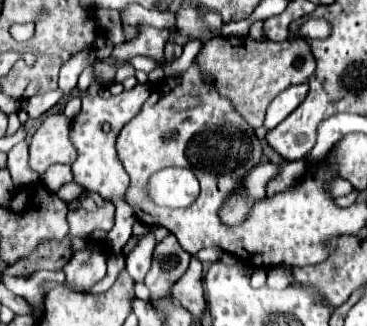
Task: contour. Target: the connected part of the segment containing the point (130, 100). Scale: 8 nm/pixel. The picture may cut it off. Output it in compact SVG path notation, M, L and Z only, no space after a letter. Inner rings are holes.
M137 83L133 89L129 91L123 91L121 95L111 95L109 99L103 99L99 95L85 95L83 97L83 105L81 105L81 111L79 115L75 115L75 119L71 121L71 131L69 131L69 139L73 143L73 147L77 149L77 159L73 163L73 175L75 175L75 181L83 187L87 187L89 191L97 191L101 197L107 197L109 201L115 203L117 207L117 213L115 213L115 225L113 229L107 233L107 247L113 251L113 253L121 253L125 243L129 241L131 237L131 227L135 223L135 215L133 215L133 209L125 203L123 195L129 187L129 175L125 173L119 157L117 157L117 151L115 151L115 139L119 135L119 131L123 129L125 123L129 123L129 119L133 119L145 99L149 99L151 95L151 87L149 85L143 85L143 83ZM109 123L111 129L109 133L103 131L103 125Z

